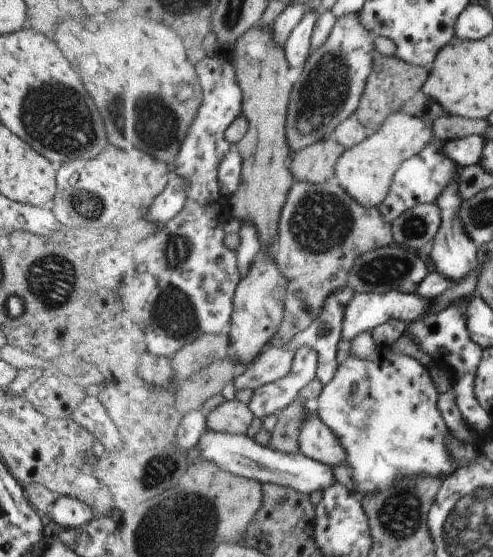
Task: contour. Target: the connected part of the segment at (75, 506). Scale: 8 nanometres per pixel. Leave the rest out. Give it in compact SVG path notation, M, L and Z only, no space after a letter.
M57 496L48 515L58 526L71 530L87 525L94 518L87 504L69 496Z

